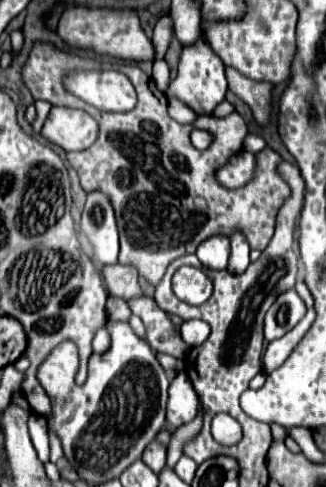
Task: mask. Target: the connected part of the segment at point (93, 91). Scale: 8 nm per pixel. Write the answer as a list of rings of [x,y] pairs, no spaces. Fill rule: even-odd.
[[[72,70],[64,76],[64,88],[102,112],[126,112],[137,104],[132,82],[114,70]]]

